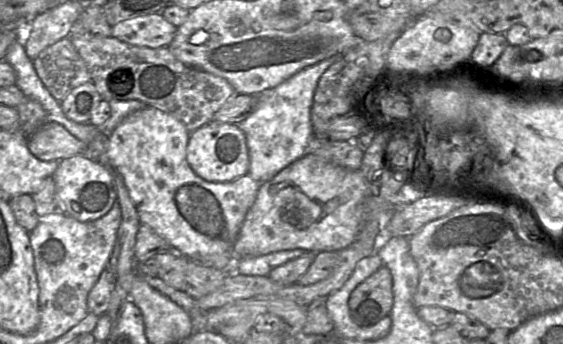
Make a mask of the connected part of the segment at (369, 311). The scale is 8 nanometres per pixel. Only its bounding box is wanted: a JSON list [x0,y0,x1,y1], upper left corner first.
[348,266,393,327]

